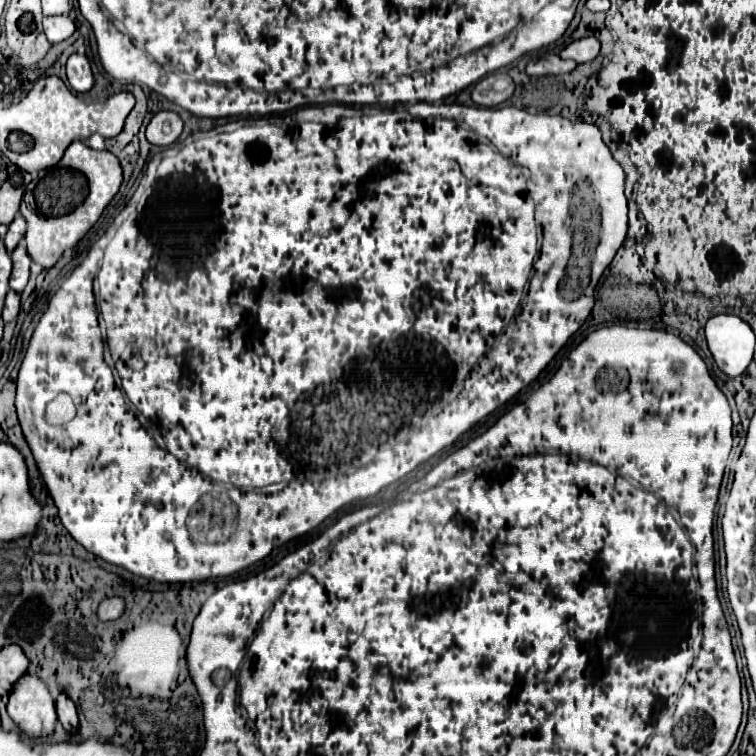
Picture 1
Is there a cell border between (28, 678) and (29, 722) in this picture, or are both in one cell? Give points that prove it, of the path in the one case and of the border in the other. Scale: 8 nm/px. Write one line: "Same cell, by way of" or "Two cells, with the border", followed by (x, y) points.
Same cell, by way of (34, 700)

